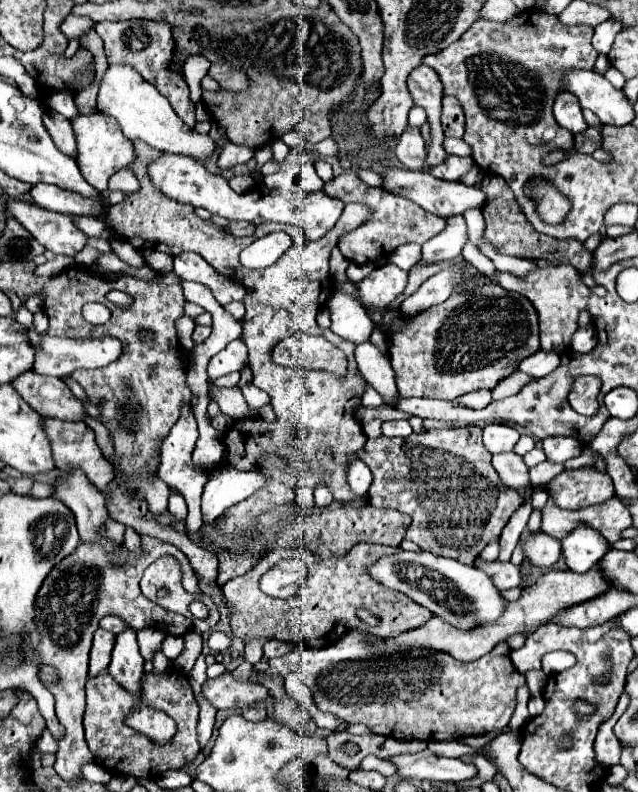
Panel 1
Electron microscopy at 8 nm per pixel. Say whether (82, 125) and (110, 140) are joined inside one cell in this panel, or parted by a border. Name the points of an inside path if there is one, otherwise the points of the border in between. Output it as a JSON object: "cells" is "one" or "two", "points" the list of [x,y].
{"cells":"one","points":[[96,133]]}

